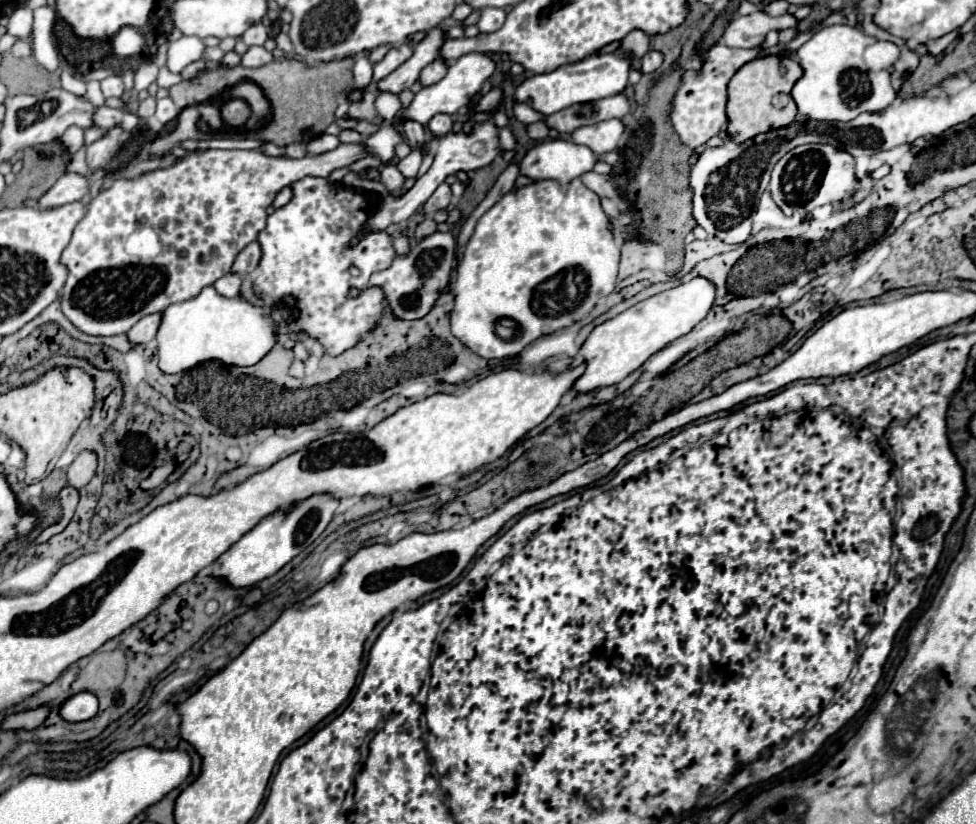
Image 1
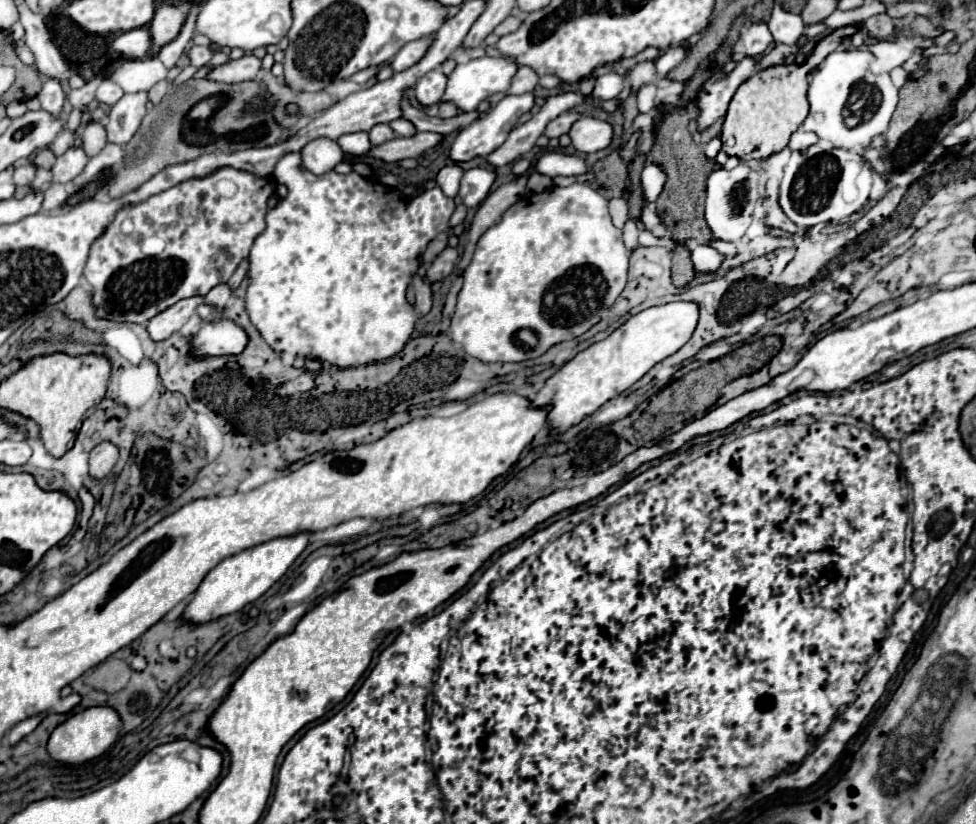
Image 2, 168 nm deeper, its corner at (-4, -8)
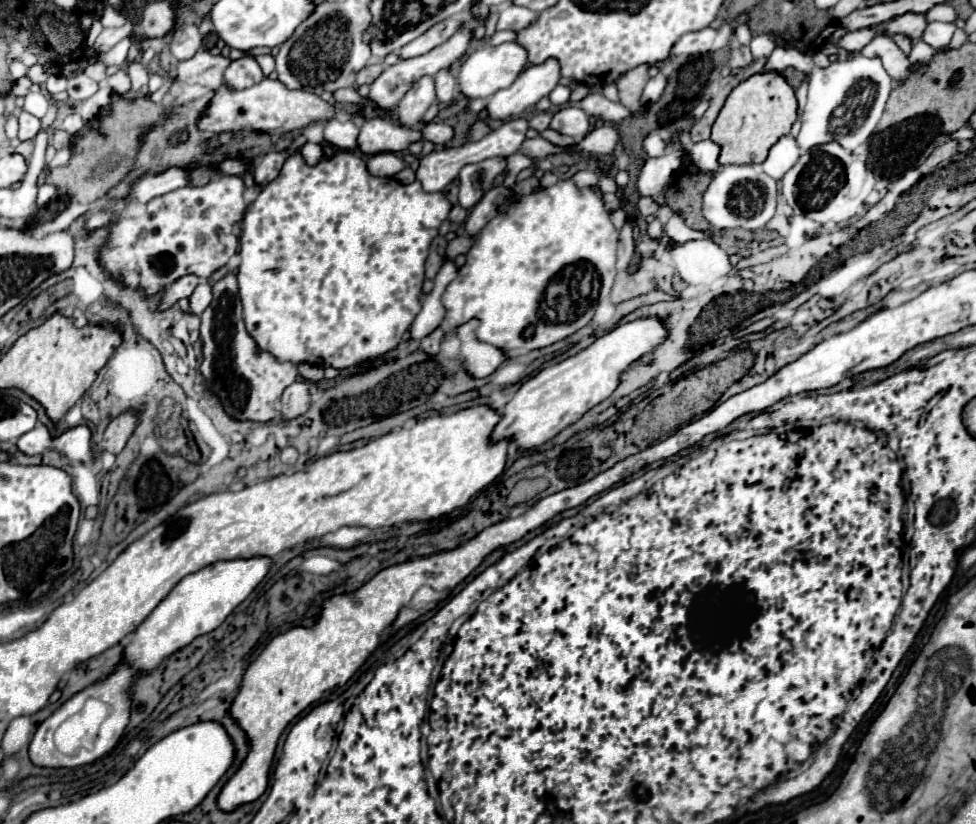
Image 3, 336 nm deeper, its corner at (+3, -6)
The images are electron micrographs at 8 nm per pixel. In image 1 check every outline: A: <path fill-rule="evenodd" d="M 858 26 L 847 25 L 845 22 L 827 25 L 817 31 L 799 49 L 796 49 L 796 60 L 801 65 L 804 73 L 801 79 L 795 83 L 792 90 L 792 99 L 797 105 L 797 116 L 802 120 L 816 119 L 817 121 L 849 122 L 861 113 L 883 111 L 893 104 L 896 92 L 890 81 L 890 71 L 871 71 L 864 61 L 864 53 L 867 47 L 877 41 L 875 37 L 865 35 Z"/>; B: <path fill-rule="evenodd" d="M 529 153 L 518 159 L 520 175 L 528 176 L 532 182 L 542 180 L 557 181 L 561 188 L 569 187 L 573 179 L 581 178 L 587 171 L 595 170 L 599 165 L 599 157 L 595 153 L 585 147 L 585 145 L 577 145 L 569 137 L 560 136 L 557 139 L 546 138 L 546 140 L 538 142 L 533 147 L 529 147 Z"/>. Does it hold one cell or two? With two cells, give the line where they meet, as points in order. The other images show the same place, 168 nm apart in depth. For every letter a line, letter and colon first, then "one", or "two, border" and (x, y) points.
A: one
B: one

